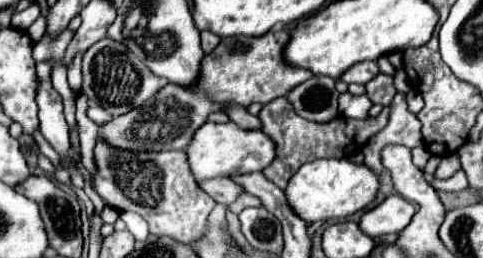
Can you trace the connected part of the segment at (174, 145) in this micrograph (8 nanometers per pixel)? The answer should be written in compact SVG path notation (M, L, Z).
M291 26L269 30L263 36L247 38L233 36L223 38L221 44L203 58L201 78L191 88L181 88L167 84L143 106L113 118L99 128L103 136L115 148L135 148L141 152L159 152L159 150L185 150L197 132L197 128L207 120L211 112L221 112L227 102L237 102L249 106L253 102L269 104L279 96L287 96L297 84L315 76L311 70L287 66L283 60L283 50L291 38Z

